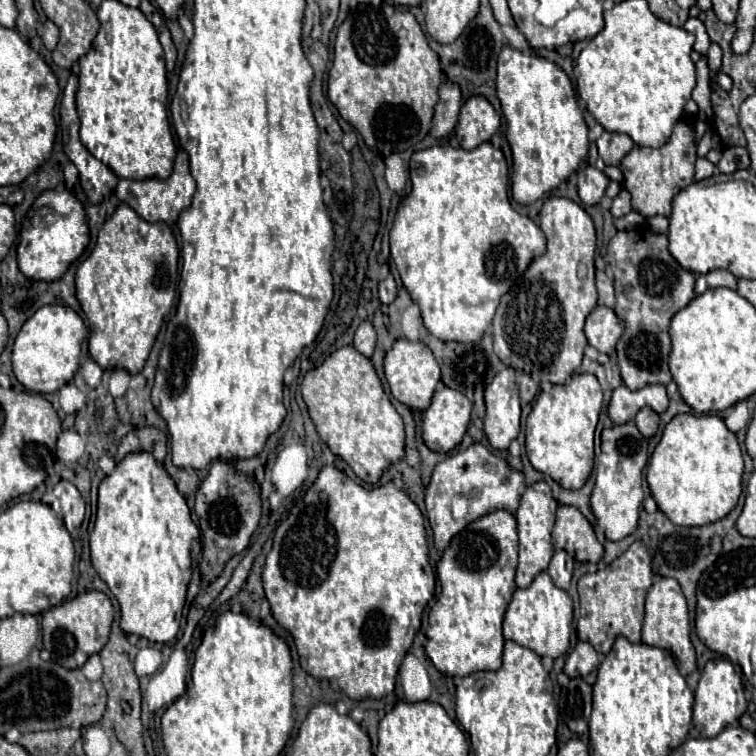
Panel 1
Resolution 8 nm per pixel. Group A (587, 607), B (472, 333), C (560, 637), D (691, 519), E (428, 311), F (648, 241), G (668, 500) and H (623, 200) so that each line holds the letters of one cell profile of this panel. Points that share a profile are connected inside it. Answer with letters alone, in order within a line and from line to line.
A
B E
C
D G
F
H

